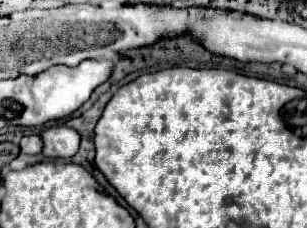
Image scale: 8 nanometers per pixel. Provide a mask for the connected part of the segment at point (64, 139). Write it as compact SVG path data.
M50 126L40 134L44 146L42 146L42 154L48 158L72 158L78 152L78 144L80 144L80 134L74 128L68 126Z

